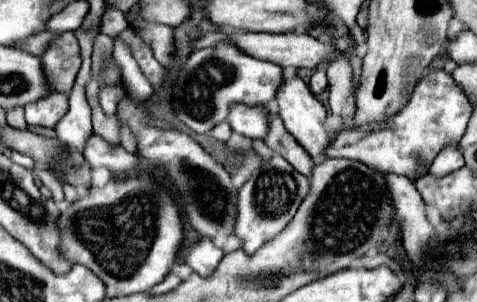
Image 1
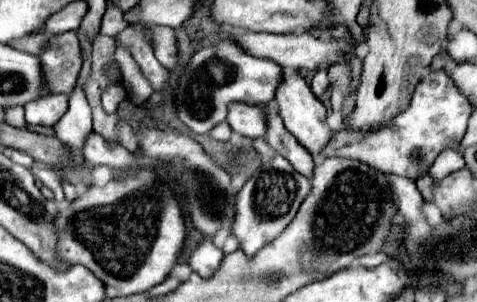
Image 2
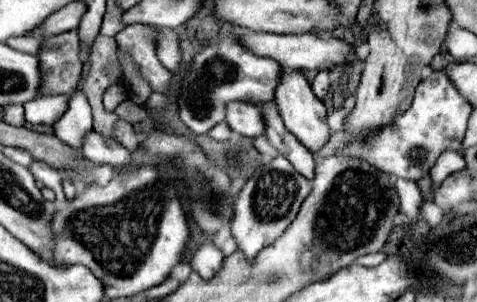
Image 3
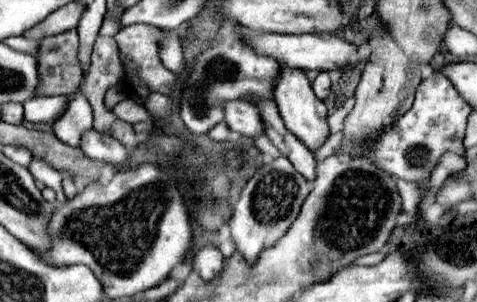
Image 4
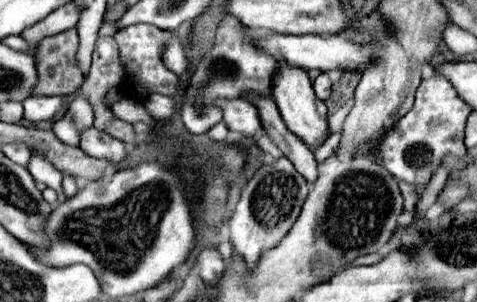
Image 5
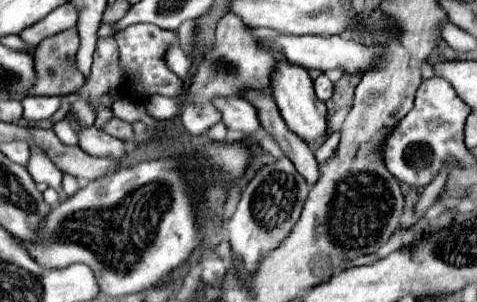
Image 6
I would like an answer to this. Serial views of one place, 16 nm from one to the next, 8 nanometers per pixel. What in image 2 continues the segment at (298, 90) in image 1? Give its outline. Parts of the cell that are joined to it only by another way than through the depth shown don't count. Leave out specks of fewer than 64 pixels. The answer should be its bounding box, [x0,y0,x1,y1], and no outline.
[276,72,332,156]

